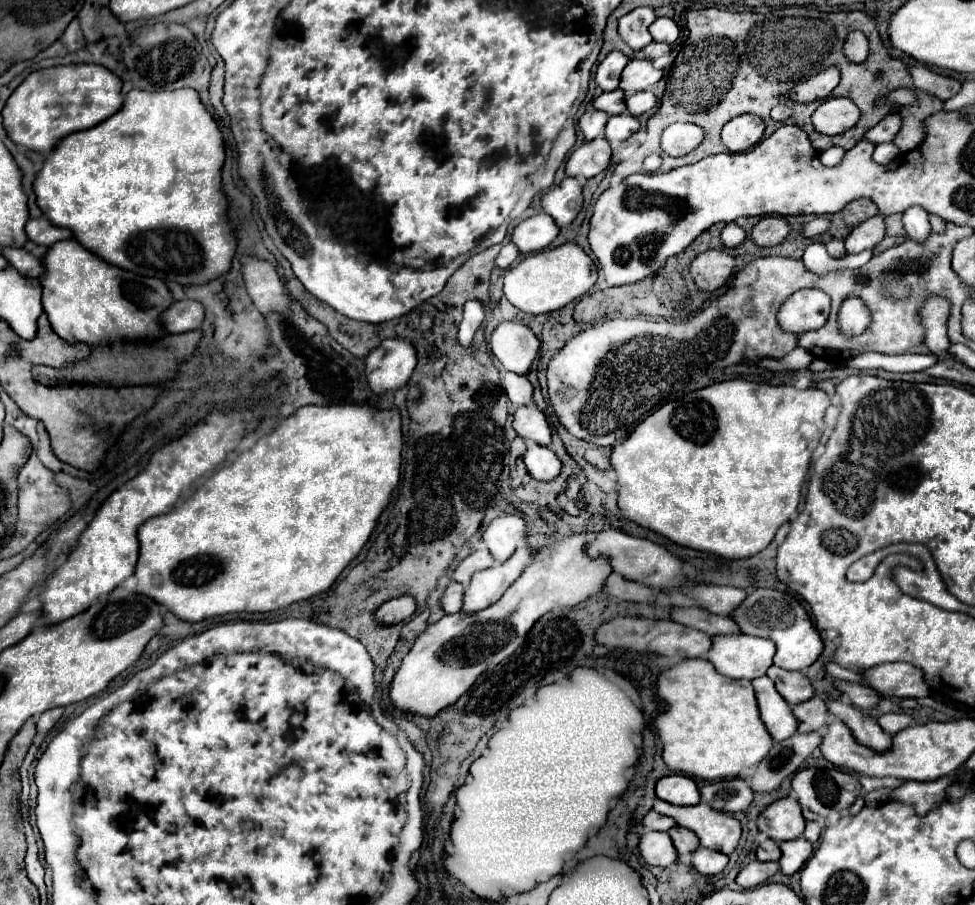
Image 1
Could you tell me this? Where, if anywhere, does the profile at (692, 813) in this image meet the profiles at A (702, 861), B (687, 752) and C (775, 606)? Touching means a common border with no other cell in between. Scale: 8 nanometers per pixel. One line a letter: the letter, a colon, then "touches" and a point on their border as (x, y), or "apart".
A: touches (714, 850)
B: apart
C: apart

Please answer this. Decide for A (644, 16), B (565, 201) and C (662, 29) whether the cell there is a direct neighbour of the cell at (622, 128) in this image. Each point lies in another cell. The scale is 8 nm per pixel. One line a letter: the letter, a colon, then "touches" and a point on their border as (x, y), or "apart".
A: apart
B: apart
C: apart

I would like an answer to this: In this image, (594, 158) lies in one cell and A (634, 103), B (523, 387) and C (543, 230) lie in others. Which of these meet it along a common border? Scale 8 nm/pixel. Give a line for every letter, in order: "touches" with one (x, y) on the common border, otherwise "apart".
A: apart
B: apart
C: apart

